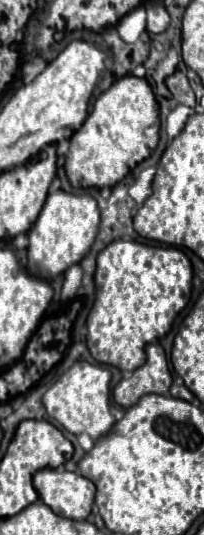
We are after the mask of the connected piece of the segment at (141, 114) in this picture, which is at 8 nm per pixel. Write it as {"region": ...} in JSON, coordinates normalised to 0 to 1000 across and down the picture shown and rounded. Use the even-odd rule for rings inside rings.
{"region":[[[613,140],[505,170],[387,245],[338,260],[319,327],[368,353],[554,350],[740,290],[711,264],[779,260],[779,196],[711,148]]]}

